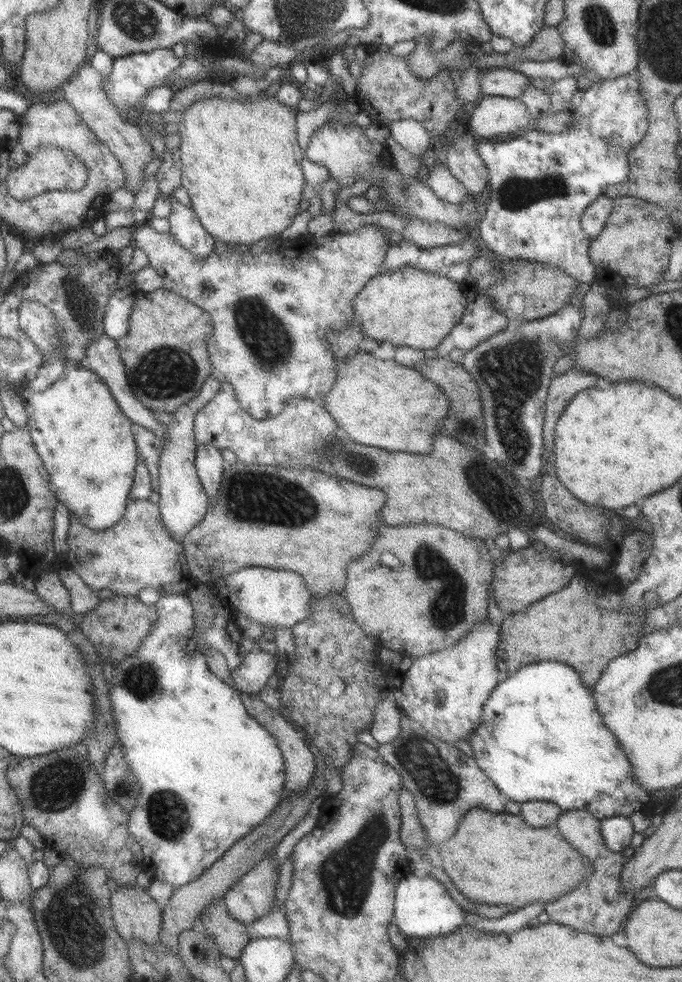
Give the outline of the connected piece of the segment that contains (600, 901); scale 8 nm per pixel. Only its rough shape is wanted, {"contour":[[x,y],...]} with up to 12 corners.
{"contour":[[600,820],[555,823],[593,873],[544,904],[549,922],[610,936],[631,908],[618,886],[626,858],[605,848]]}

